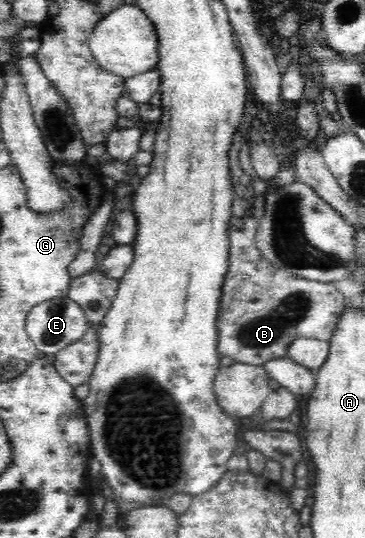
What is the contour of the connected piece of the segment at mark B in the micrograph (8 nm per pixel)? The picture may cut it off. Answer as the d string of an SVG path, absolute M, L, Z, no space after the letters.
M250 213L242 217L243 228L237 230L231 228L229 271L223 280L222 300L220 312L217 316L217 352L219 355L231 356L236 363L245 363L262 366L265 362L280 359L286 356L289 345L295 339L312 339L329 341L337 328L338 318L345 309L345 297L333 283L319 282L318 280L307 280L300 276L287 275L277 271L271 263L261 255L255 243L258 219Z

